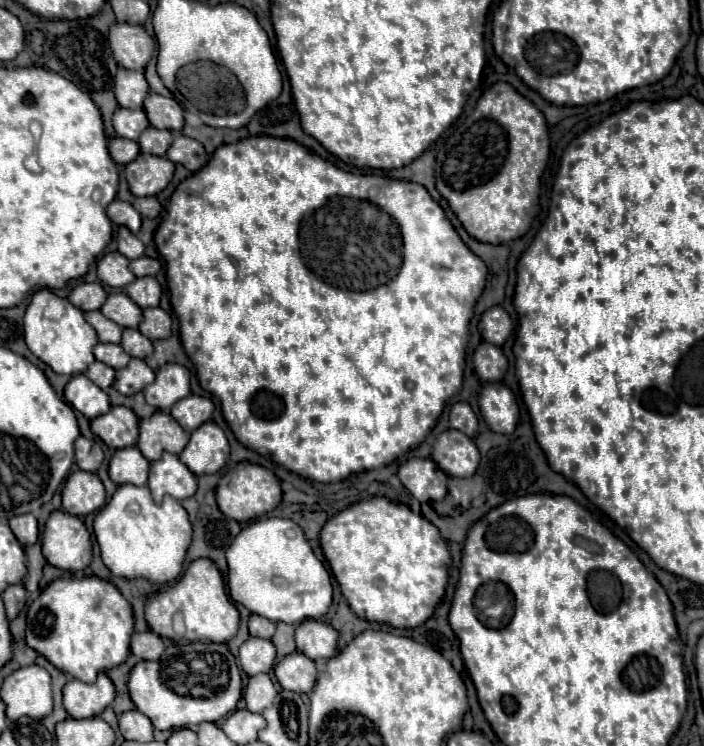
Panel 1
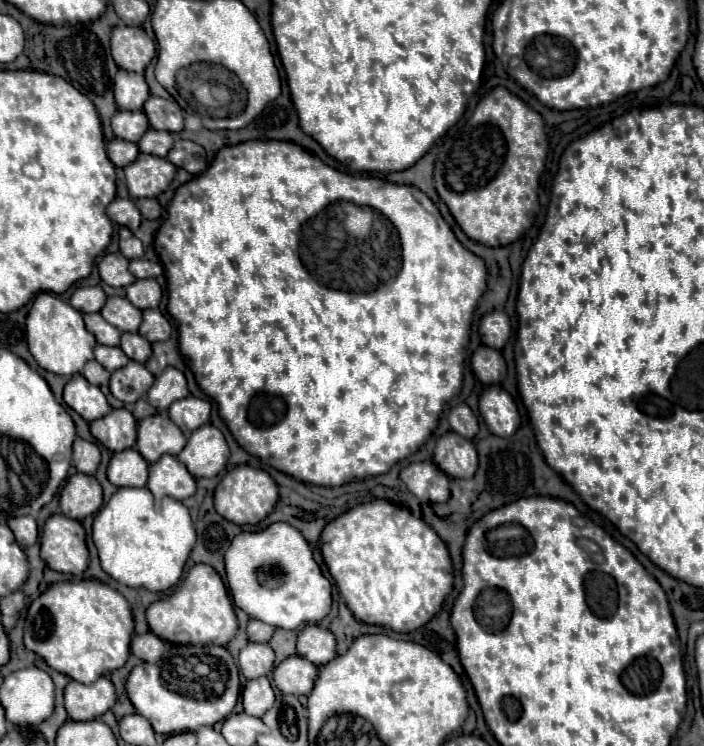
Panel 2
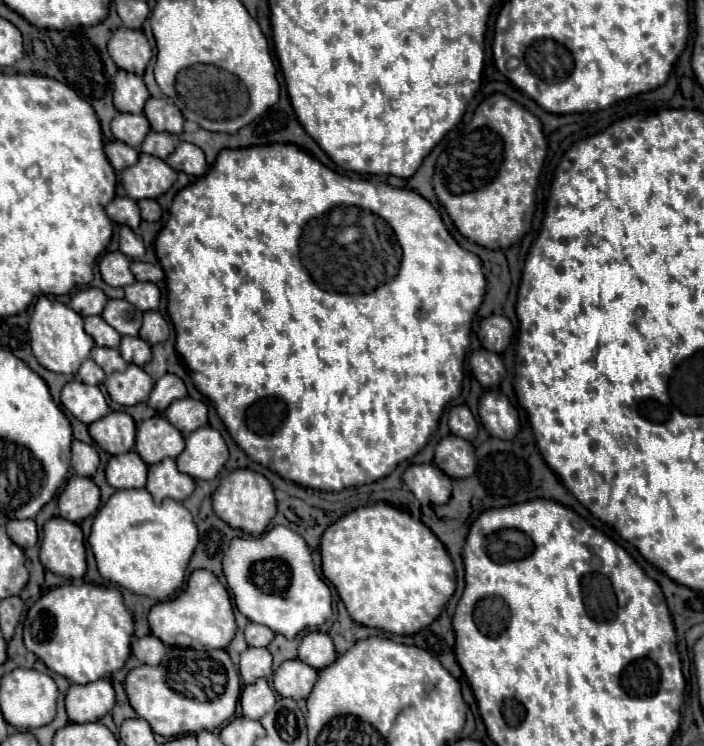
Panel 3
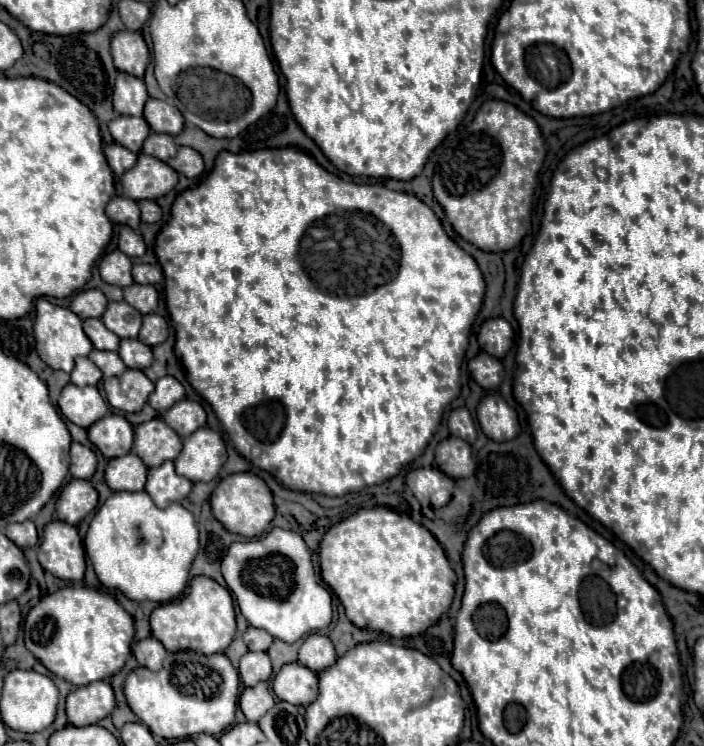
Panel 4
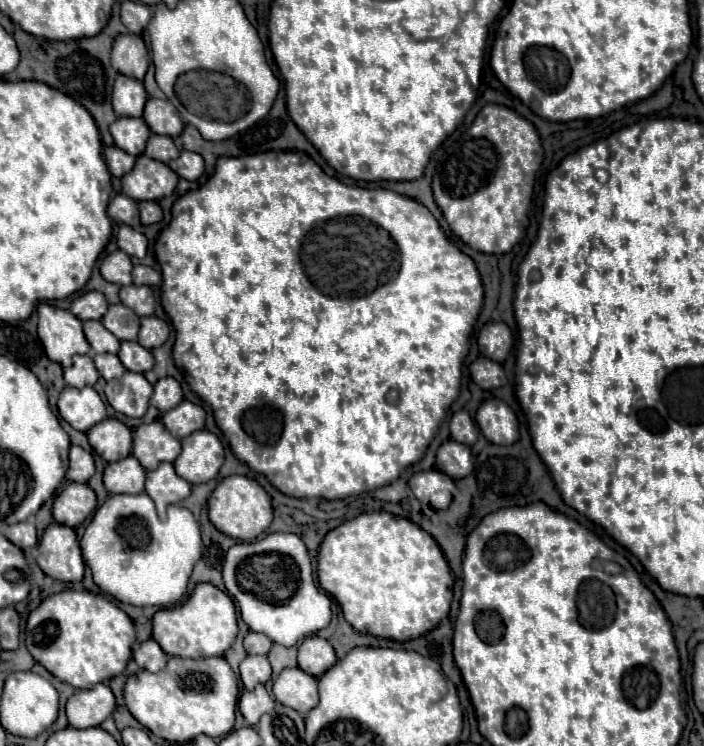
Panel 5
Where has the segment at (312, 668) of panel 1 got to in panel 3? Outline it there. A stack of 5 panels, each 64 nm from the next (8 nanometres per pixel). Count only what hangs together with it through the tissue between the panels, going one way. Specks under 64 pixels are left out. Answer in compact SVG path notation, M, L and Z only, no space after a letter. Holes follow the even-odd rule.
M286 660L276 672L274 672L274 690L292 700L306 700L316 684L318 672L304 664L302 660Z

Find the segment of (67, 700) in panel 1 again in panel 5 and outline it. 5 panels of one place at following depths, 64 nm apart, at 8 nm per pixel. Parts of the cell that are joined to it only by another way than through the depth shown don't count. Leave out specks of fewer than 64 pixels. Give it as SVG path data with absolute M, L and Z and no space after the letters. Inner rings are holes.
M96 684L92 690L76 690L66 702L68 724L72 728L100 726L112 716L114 708L114 694L106 684Z

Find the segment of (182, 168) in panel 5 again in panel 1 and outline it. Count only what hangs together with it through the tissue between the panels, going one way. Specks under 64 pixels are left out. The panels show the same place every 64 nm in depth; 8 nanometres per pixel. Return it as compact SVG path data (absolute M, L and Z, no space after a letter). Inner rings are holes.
M176 136L166 156L168 156L168 160L182 164L190 172L198 172L208 162L208 154L206 154L204 146L188 136Z

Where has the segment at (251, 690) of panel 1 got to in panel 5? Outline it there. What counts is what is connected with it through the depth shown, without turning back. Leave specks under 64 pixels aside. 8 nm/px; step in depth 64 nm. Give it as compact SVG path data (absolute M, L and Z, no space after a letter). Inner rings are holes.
M258 684L252 692L244 692L238 700L238 708L246 720L248 726L256 726L260 716L270 712L274 708L274 700L268 696L266 688Z

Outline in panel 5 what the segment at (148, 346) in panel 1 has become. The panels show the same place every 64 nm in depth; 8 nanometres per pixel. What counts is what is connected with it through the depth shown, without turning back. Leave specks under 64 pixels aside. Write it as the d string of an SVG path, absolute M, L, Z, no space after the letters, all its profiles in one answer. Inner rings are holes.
M122 342L118 358L124 364L124 368L130 372L144 374L144 372L152 370L152 366L154 366L152 352L144 346L140 346L138 342Z

